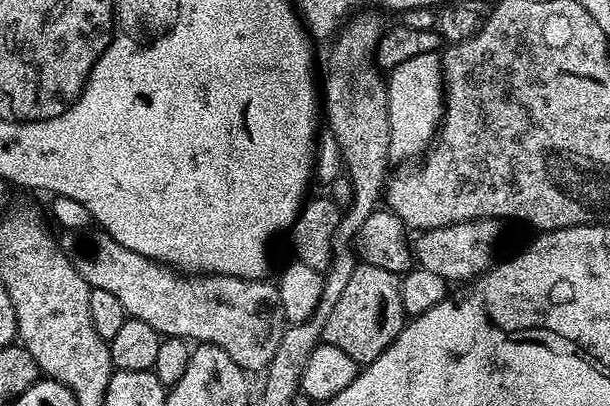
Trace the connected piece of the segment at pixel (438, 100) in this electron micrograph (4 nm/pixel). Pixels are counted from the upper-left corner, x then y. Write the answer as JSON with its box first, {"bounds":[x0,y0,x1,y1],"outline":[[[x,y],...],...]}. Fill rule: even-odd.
{"bounds":[388,54,443,163],"outline":[[[437,54],[415,56],[388,71],[389,119],[391,120],[390,159],[394,163],[404,158],[420,159],[437,137],[443,117],[443,71]]]}

